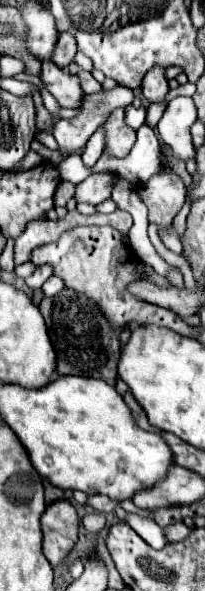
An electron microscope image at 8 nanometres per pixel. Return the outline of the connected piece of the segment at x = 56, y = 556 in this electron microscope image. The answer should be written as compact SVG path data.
M57 500L49 504L41 518L43 528L43 552L51 566L65 560L77 542L79 516L69 500Z

